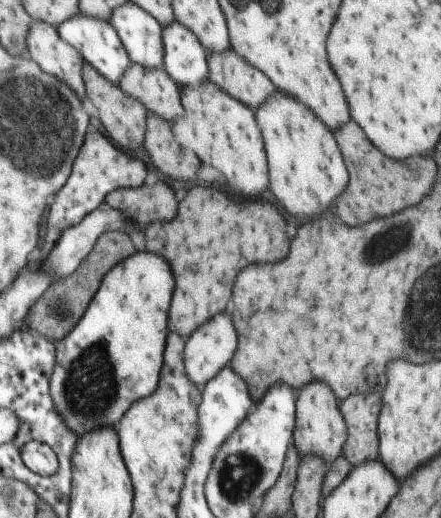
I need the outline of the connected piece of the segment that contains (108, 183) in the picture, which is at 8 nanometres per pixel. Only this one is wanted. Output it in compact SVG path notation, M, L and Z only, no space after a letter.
M93 129L91 133L88 133L87 141L83 144L81 153L76 159L71 177L56 195L56 201L53 202L46 223L45 243L39 255L48 257L63 234L90 216L113 191L121 188L140 188L144 175L146 175L146 169L138 159L132 159L126 155L126 152L120 153L118 149L110 145L110 141L106 141L106 137L102 137L96 129Z

